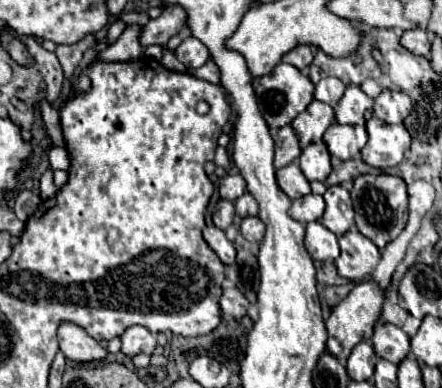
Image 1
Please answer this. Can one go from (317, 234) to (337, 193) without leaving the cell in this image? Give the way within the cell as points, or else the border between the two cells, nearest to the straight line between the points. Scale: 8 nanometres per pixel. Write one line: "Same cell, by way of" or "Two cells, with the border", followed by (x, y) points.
Two cells, with the border (321, 221), (321, 223), (326, 228), (328, 228), (330, 232), (333, 232), (338, 239)

